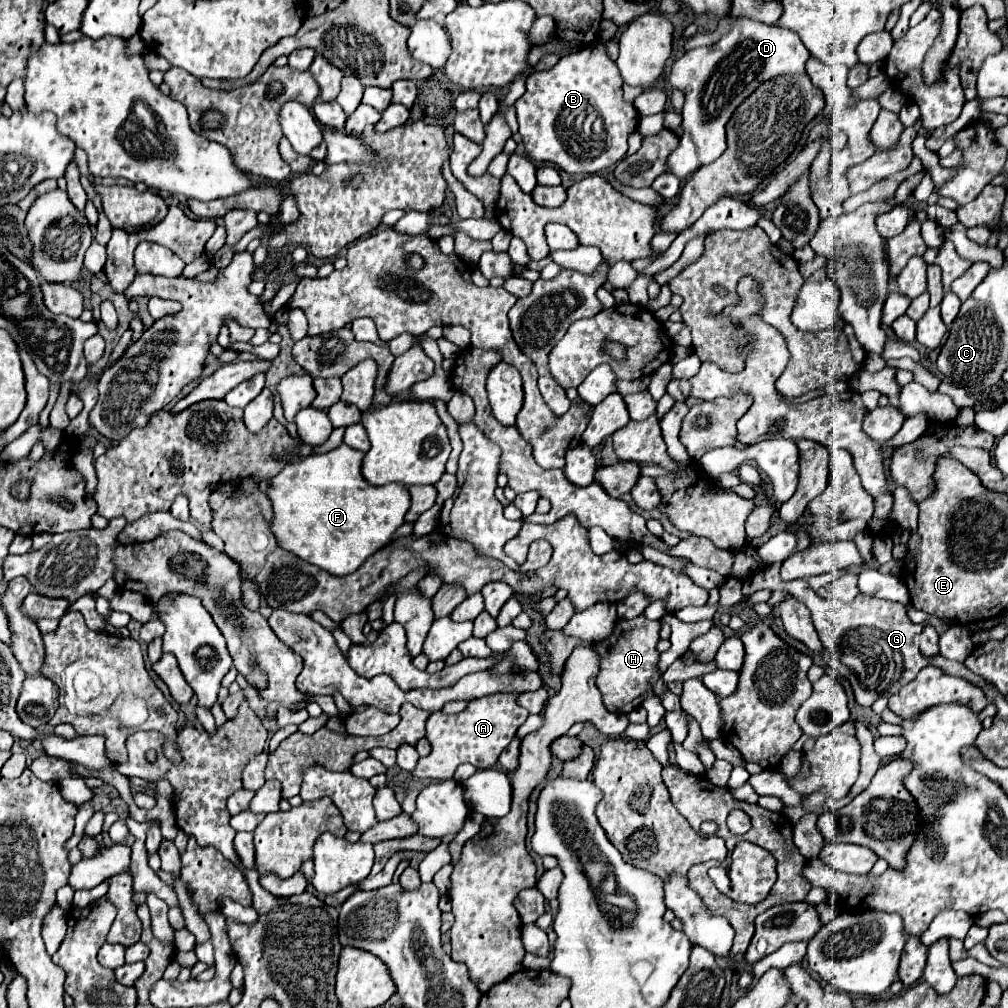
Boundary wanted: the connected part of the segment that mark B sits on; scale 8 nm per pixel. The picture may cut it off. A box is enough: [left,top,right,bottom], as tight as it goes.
[514,41,640,175]

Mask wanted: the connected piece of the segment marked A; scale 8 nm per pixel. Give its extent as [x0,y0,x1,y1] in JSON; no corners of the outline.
[410,693,528,779]

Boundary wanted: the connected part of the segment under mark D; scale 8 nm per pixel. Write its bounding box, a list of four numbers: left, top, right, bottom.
[668,15,810,179]

